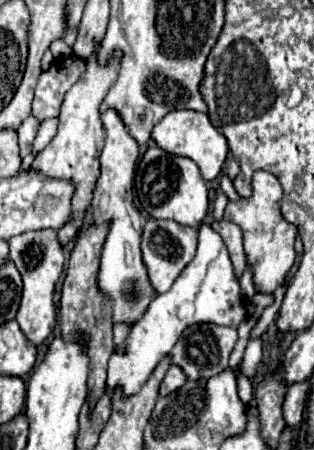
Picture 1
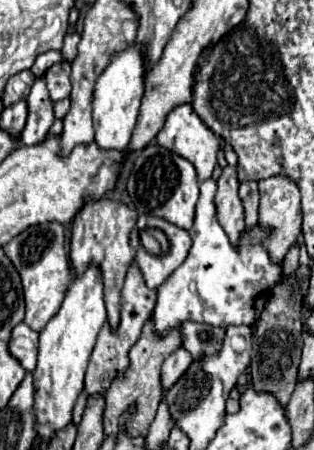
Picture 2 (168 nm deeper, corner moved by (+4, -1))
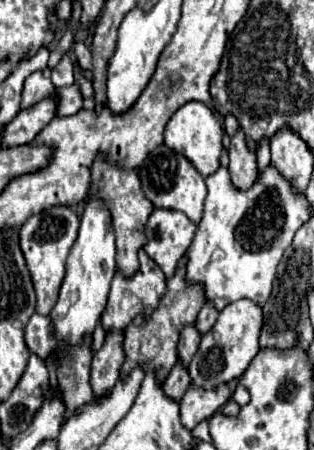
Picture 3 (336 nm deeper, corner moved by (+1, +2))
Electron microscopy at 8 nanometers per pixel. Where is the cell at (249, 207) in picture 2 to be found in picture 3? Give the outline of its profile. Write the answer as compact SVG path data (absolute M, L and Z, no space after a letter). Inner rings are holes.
M261 138L261 146L257 148L257 164L259 164L259 172L265 170L265 166L271 162L271 154L269 154L269 138Z

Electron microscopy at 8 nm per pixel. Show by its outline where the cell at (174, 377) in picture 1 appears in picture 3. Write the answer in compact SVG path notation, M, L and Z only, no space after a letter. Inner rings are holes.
M187 324L181 330L181 338L179 338L179 358L183 360L183 364L189 364L193 354L197 352L197 346L201 342L201 334L195 328L195 324Z

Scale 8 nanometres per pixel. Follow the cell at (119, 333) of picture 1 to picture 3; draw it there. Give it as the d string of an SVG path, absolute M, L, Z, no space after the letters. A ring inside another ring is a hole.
M141 250L139 252L139 270L133 276L115 272L115 278L111 282L109 302L101 316L103 328L105 330L107 328L127 328L131 324L131 320L135 316L139 316L139 312L151 312L151 308L155 308L155 304L159 304L159 300L163 298L163 292L167 292L163 270L145 254L145 250Z

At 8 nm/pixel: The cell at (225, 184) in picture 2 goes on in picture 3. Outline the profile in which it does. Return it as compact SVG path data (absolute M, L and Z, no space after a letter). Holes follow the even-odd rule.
M239 128L231 138L229 146L229 172L237 188L249 188L257 176L257 156L255 150L247 146L245 132Z

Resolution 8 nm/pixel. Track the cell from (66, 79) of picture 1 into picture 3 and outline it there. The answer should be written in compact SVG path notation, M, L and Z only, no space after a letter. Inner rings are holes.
M65 54L61 58L61 62L51 70L51 82L55 84L55 88L63 88L63 86L71 86L73 84L73 62L71 58Z

